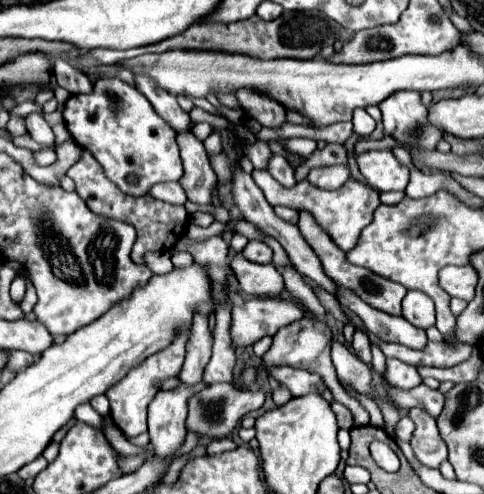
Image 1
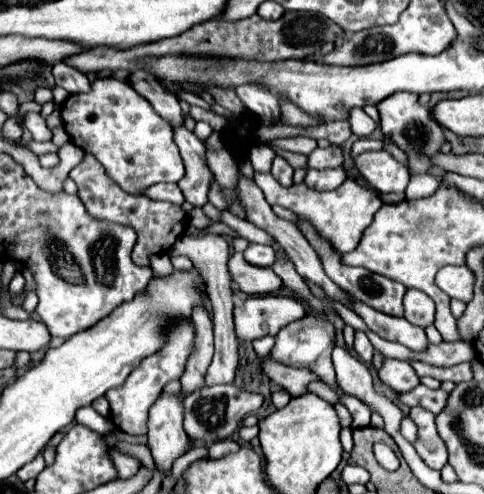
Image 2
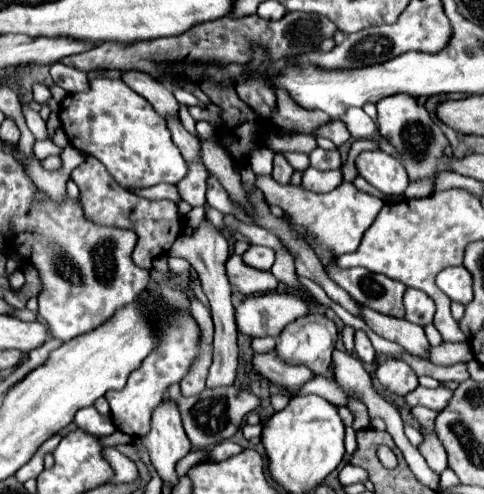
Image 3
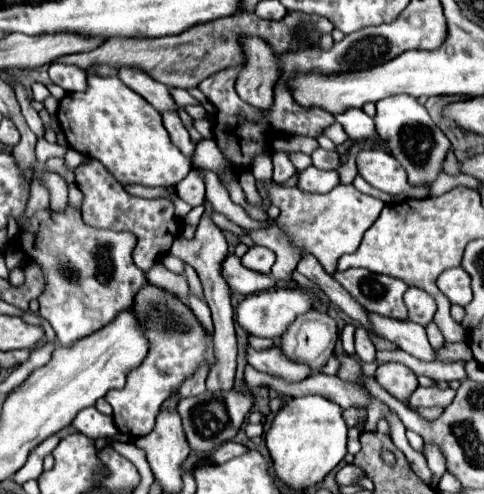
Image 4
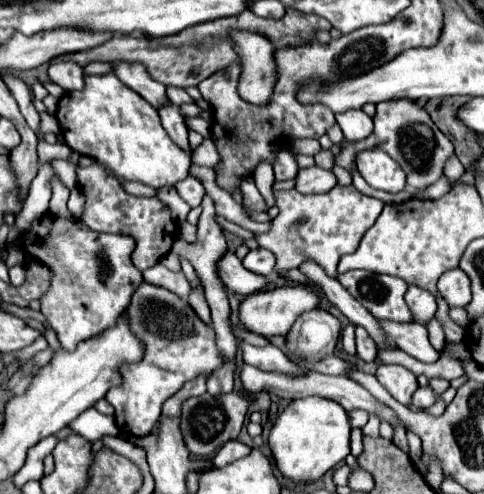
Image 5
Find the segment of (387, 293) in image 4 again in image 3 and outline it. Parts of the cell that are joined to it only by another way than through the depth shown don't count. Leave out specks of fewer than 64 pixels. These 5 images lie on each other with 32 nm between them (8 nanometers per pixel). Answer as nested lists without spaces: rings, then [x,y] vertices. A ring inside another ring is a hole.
[[[336,260],[326,268],[328,276],[342,286],[358,304],[364,304],[380,314],[404,318],[402,296],[406,286],[388,276],[374,274],[366,268],[340,268]]]

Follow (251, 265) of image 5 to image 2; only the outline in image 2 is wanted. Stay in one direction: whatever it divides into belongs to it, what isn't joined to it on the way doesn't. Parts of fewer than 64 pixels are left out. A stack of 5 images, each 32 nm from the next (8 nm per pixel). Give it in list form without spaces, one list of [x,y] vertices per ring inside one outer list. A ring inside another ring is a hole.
[[[248,244],[248,248],[244,250],[244,258],[256,266],[272,266],[274,250],[266,244]]]

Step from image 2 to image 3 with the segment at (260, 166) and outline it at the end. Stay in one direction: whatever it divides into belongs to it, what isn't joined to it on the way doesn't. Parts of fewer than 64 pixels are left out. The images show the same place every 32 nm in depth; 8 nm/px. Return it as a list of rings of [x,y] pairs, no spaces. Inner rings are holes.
[[[261,146],[251,153],[249,164],[256,176],[271,175],[274,155],[267,146]]]

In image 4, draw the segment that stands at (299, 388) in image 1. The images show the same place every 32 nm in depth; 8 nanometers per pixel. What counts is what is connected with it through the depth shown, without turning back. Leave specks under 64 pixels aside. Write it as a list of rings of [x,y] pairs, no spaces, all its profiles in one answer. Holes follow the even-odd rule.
[[[276,346],[268,348],[268,350],[262,350],[262,352],[258,352],[254,348],[248,348],[248,364],[254,366],[256,370],[264,372],[264,374],[288,380],[290,384],[306,380],[312,374],[312,370],[308,366],[294,364],[294,362],[286,360]]]

